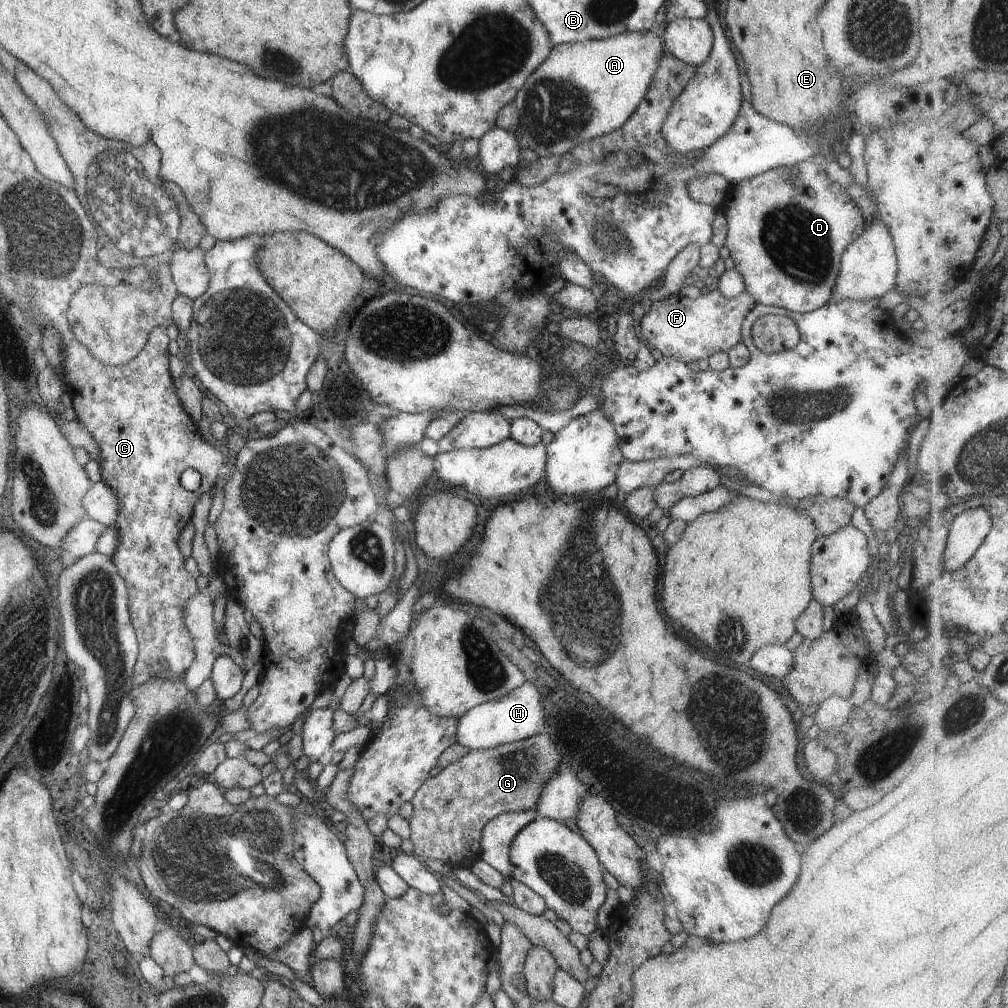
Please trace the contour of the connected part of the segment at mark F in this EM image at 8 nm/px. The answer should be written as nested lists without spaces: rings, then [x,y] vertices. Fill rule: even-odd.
[[[715,287],[692,300],[673,293],[647,304],[647,310],[641,314],[639,328],[641,336],[663,357],[689,363],[708,358],[713,352],[727,353],[729,348],[740,342],[741,322],[754,305],[751,296],[744,291],[729,299],[723,298]]]

